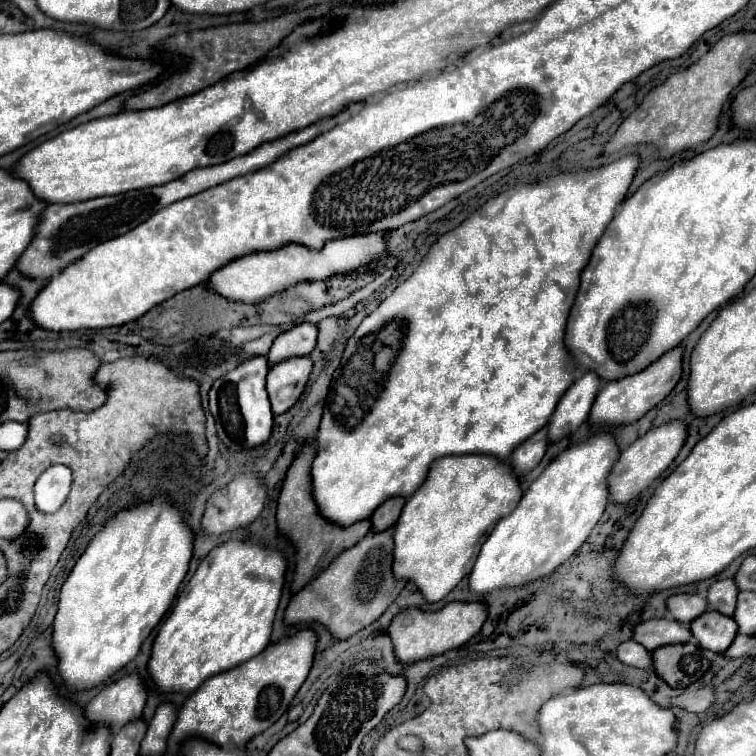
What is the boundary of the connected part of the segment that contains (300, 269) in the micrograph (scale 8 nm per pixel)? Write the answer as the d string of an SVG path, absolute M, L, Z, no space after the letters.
M386 232L358 236L358 238L344 238L338 242L328 242L324 246L324 250L320 250L320 252L314 252L300 244L288 244L276 252L248 254L244 258L238 258L234 262L222 266L218 270L218 274L212 274L206 284L210 286L210 290L222 294L224 298L240 300L240 302L248 302L248 304L260 302L278 290L294 286L300 280L324 280L336 272L348 272L348 270L368 264L370 260L378 258L380 252L384 250L384 236L386 236Z

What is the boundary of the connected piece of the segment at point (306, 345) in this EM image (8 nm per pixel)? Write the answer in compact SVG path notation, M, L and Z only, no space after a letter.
M300 322L294 328L290 328L288 332L282 332L274 340L274 344L268 352L268 364L272 366L286 358L308 356L316 346L316 336L318 336L318 328L316 328L316 324L310 324L310 322Z

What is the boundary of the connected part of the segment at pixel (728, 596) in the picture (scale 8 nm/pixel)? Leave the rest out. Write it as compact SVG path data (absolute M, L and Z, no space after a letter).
M732 578L728 580L718 580L710 586L708 590L708 604L712 610L732 616L736 610L736 600L738 600L738 586Z

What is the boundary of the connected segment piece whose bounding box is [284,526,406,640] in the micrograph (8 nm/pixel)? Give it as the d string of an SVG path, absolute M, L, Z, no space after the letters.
M390 526L384 532L368 532L356 546L340 552L326 570L322 570L312 582L308 582L300 592L296 592L286 608L286 622L296 624L296 622L322 622L336 640L348 638L362 630L364 626L372 624L400 594L400 590L406 586L406 580L396 580L392 572L392 562L394 562L394 526Z

